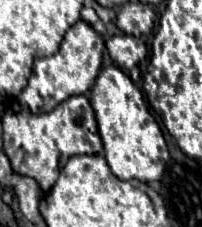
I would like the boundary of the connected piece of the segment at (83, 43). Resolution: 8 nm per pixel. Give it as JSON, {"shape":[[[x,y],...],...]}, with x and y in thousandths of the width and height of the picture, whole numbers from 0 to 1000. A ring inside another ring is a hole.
{"shape":[[[386,88],[327,150],[297,194],[297,220],[248,256],[178,256],[158,335],[139,344],[129,388],[89,414],[89,449],[139,476],[158,502],[257,493],[297,449],[376,414],[436,414],[505,291],[515,167],[465,141],[446,106]]]}

